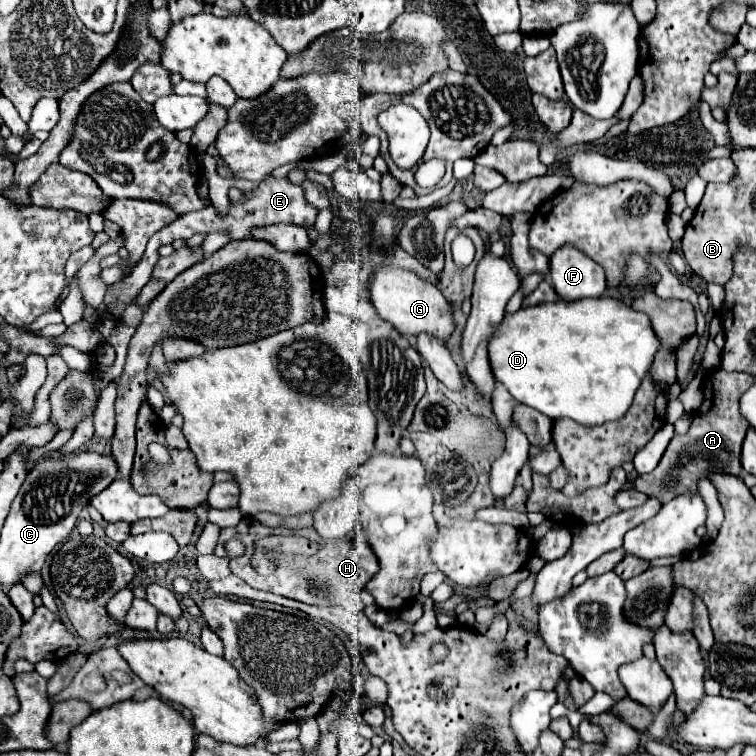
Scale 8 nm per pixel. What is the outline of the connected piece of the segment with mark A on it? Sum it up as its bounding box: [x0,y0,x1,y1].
[635,367,755,503]

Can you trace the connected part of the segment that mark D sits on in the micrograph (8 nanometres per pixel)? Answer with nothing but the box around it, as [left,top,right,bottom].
[489,297,659,427]

